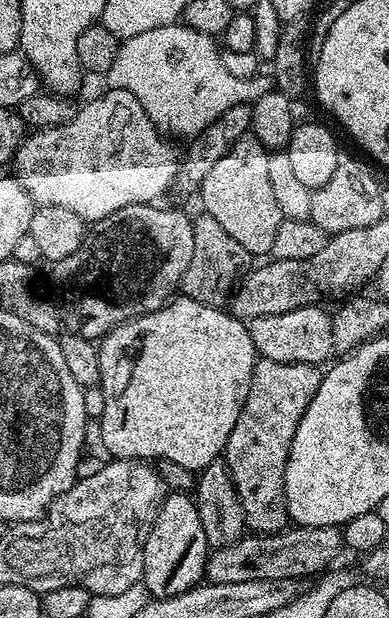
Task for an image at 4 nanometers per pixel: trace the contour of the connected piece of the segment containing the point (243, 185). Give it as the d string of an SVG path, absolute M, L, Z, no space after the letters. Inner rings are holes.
M246 134L219 158L219 162L215 162L215 166L211 166L211 170L207 170L199 186L204 215L215 218L215 222L219 222L219 226L223 226L223 230L227 230L227 234L231 234L231 238L235 238L235 242L253 258L265 258L272 253L275 234L283 219L271 191L267 171L270 155L270 149L263 147L253 135Z

